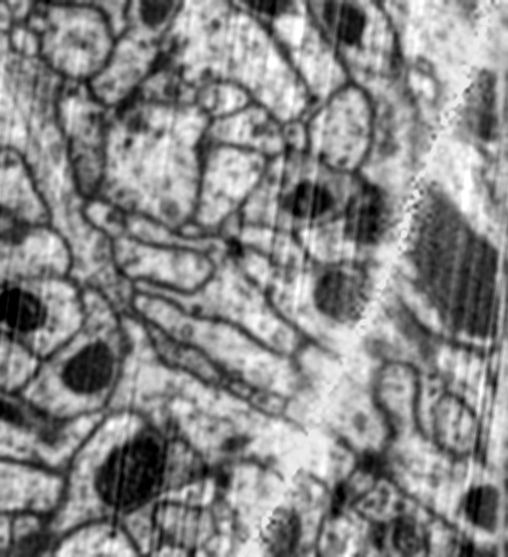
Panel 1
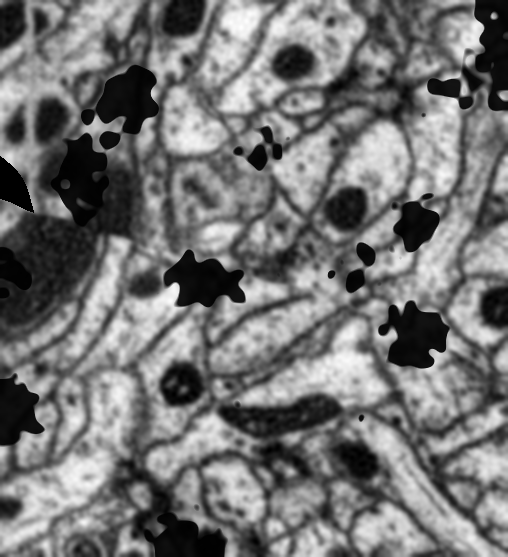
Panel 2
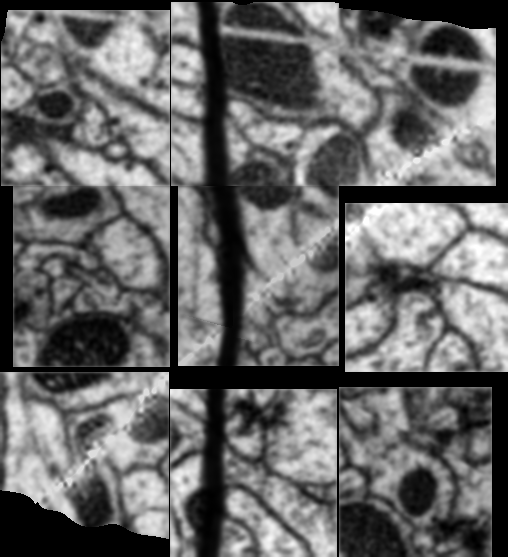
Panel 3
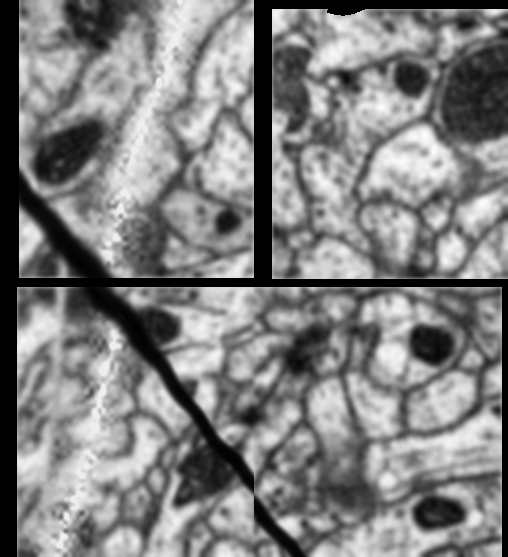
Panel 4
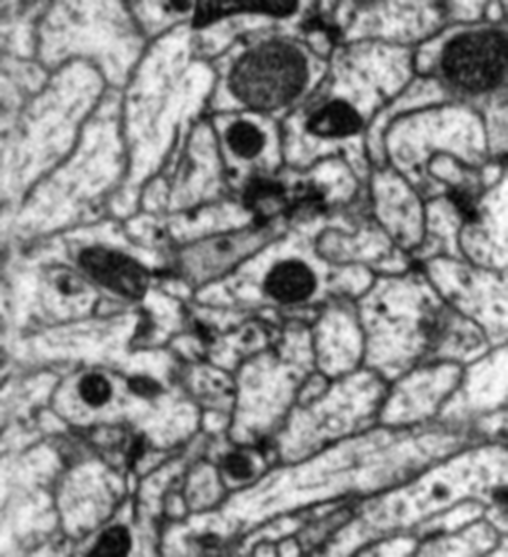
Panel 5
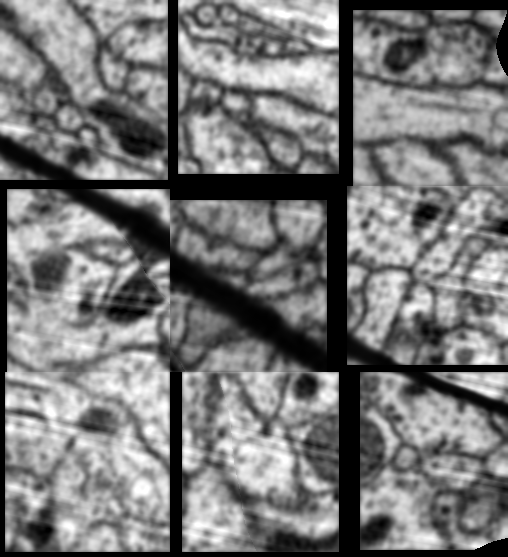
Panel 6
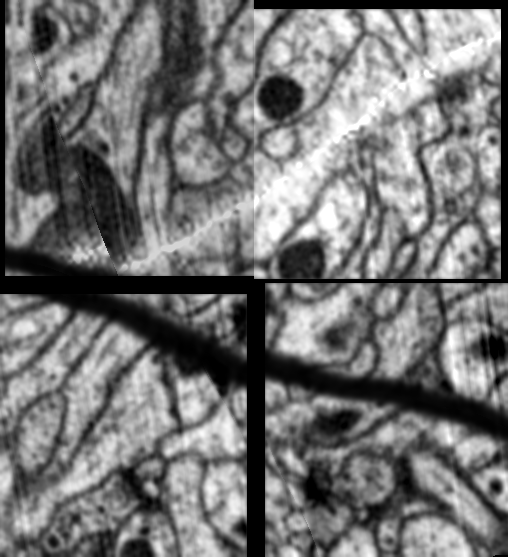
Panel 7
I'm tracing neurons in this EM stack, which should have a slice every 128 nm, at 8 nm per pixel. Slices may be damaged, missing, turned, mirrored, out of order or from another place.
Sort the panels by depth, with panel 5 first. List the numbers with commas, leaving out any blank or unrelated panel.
5, 6, 4, 3, 1, 2, 7

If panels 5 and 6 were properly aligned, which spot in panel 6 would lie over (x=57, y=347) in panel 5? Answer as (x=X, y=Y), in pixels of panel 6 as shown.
(x=67, y=232)

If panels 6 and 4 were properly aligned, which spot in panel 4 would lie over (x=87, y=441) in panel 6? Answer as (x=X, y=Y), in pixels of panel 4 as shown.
(x=48, y=142)

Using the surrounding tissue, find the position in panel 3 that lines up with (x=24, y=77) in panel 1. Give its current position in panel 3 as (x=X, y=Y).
(x=377, y=546)

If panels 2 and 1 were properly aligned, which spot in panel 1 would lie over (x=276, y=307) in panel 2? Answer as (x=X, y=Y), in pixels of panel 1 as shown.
(x=206, y=326)

